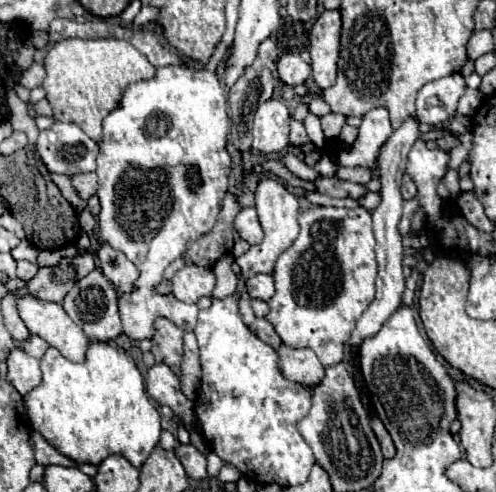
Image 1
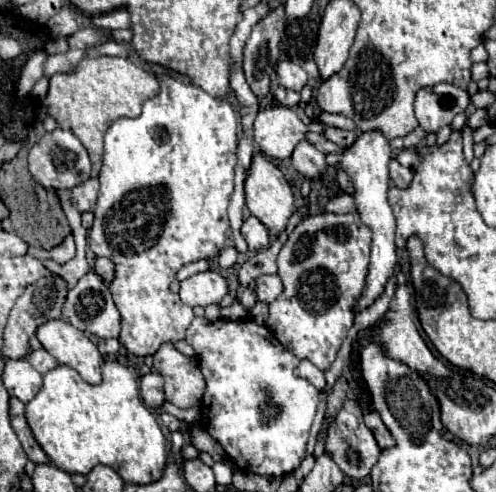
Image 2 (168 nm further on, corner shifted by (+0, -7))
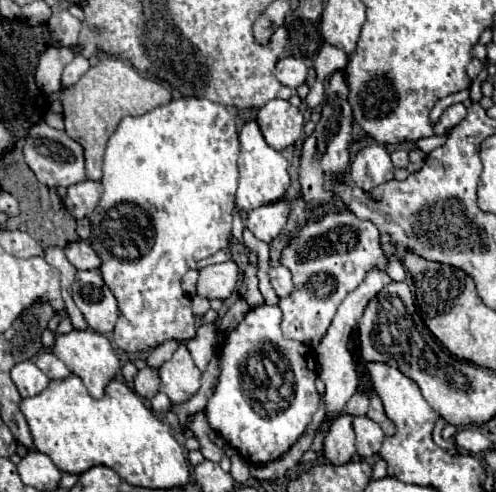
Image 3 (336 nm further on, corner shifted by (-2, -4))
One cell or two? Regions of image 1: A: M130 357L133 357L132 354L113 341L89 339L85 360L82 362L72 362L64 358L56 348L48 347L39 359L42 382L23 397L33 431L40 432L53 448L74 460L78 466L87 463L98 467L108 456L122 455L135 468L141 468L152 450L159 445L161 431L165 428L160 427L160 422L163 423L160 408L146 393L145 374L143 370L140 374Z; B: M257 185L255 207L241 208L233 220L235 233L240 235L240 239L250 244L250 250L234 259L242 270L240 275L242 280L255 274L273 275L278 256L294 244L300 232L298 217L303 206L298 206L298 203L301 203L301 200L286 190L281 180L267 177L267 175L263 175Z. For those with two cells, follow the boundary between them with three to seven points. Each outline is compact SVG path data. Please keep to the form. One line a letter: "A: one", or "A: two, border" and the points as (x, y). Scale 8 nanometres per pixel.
A: one
B: two, border (255, 207), (263, 231), (263, 237), (259, 242), (250, 245)

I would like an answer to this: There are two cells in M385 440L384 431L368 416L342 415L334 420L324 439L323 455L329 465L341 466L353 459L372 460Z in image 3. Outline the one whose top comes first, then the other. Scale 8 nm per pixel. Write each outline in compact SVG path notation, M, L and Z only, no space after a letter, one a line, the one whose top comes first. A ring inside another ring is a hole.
M342 415L334 420L324 439L323 455L329 465L341 466L355 458L355 435L352 428L353 416Z
M355 416L352 421L355 435L356 458L372 460L378 455L385 440L384 431L368 416Z

